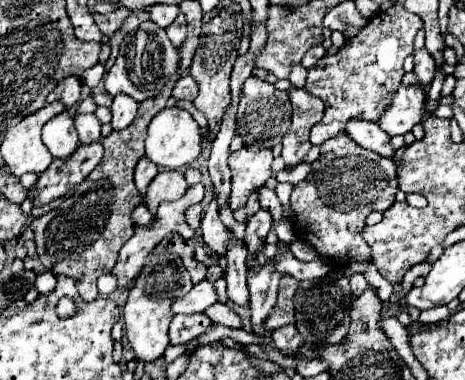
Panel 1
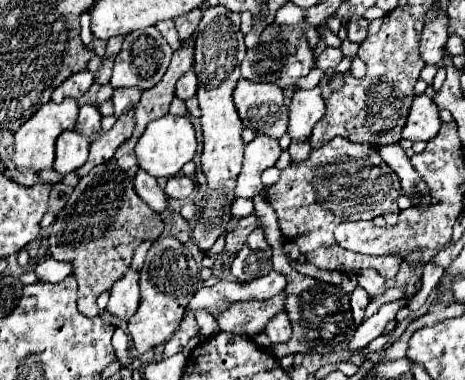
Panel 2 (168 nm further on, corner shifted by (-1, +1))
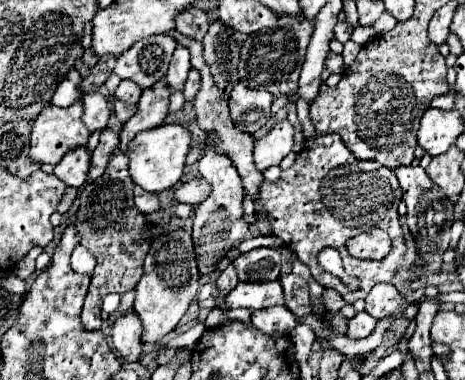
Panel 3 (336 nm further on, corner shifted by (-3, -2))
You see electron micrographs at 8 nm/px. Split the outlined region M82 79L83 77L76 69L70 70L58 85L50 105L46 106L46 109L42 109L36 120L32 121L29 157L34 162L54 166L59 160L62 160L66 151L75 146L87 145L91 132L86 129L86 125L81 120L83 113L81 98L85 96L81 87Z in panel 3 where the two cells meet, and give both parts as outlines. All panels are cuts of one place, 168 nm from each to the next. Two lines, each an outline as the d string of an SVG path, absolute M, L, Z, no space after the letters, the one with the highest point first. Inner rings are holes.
M76 69L70 70L54 92L51 104L58 107L68 107L83 98L85 93L81 87L82 79L83 77Z
M82 99L68 107L53 106L50 103L46 109L42 109L36 120L32 121L29 157L40 165L45 163L54 166L59 160L62 160L66 151L75 146L87 145L91 132L82 123L82 113Z

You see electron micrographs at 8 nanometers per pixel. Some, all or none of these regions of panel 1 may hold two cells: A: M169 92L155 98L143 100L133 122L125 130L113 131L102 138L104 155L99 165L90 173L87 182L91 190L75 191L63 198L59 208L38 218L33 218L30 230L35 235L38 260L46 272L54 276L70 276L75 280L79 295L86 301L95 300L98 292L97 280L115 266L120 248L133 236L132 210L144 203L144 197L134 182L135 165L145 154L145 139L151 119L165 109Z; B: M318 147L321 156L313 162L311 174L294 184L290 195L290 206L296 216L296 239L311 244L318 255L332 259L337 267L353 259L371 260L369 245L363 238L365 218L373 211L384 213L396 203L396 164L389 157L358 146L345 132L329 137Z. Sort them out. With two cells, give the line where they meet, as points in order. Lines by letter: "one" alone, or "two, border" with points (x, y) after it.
A: one
B: one

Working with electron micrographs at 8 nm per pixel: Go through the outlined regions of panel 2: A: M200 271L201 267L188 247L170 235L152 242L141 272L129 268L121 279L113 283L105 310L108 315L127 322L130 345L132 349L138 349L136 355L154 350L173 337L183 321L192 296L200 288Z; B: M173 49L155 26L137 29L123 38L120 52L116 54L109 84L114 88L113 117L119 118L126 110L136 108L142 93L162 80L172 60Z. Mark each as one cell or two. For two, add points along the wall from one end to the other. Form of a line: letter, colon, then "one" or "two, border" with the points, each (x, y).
A: two, border (139, 272), (138, 305), (135, 313), (127, 322)
B: two, border (114, 90), (123, 86), (136, 86), (142, 92)

